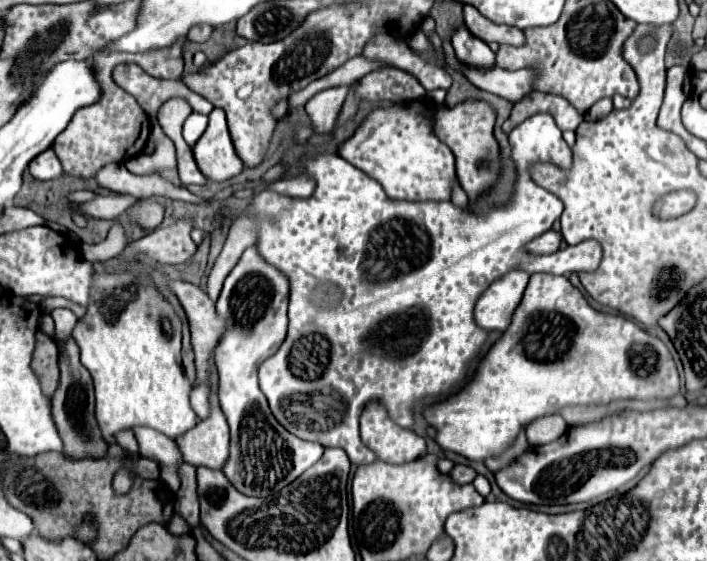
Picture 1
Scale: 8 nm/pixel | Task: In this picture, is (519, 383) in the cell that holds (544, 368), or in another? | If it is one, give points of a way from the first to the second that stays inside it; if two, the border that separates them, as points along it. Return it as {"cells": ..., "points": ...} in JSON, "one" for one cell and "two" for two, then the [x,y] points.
{"cells":"one","points":[[534,378]]}

